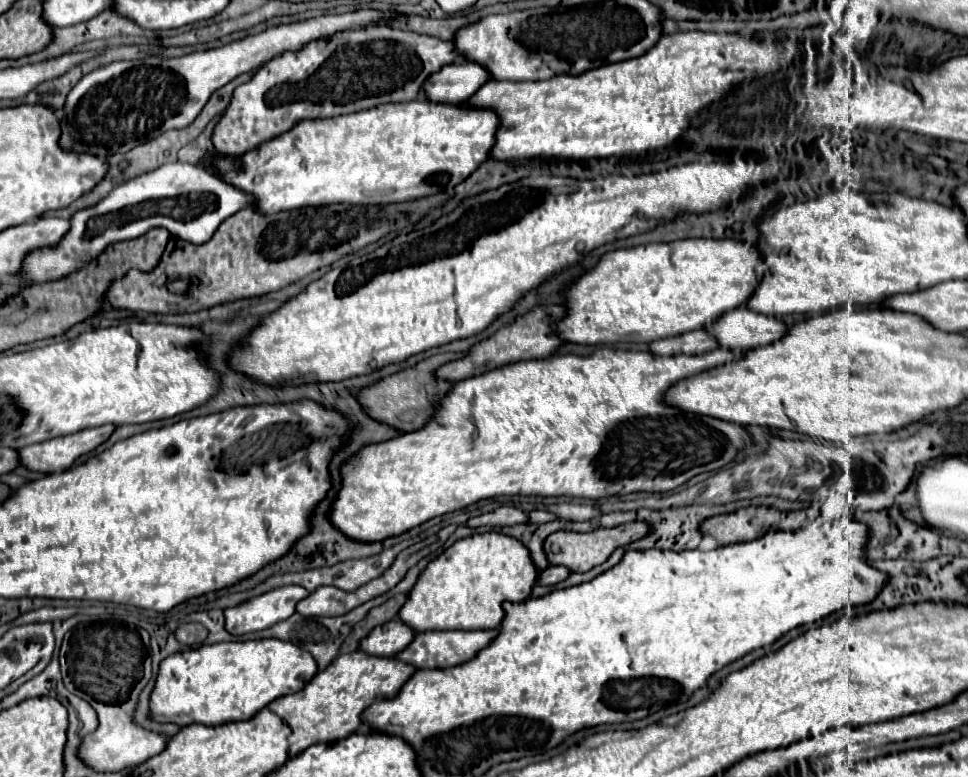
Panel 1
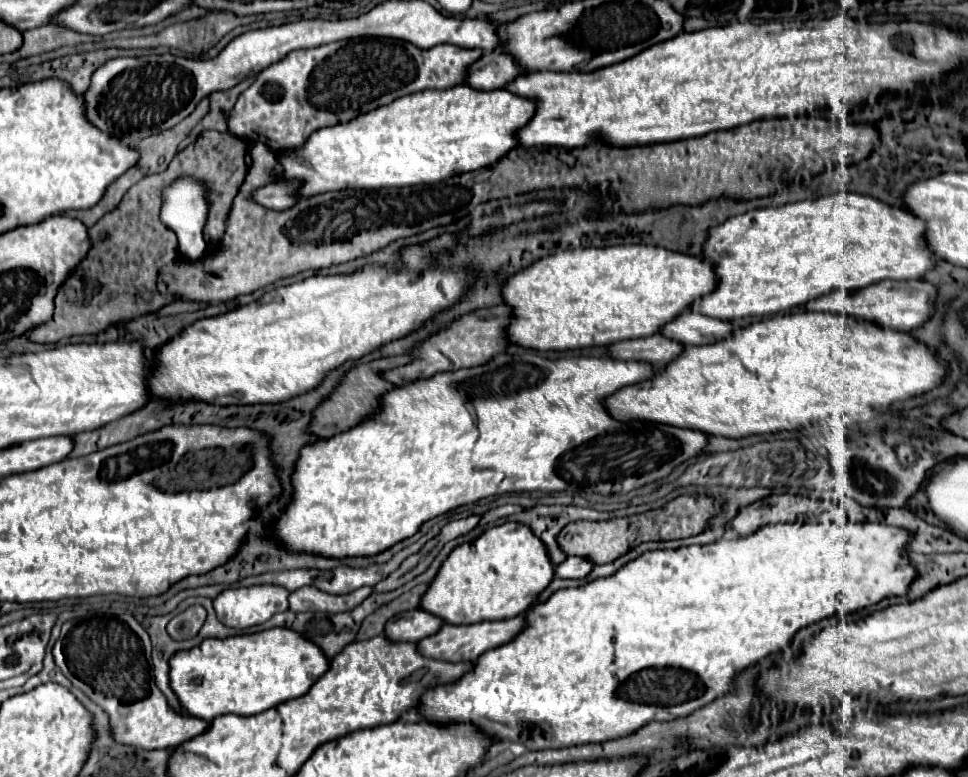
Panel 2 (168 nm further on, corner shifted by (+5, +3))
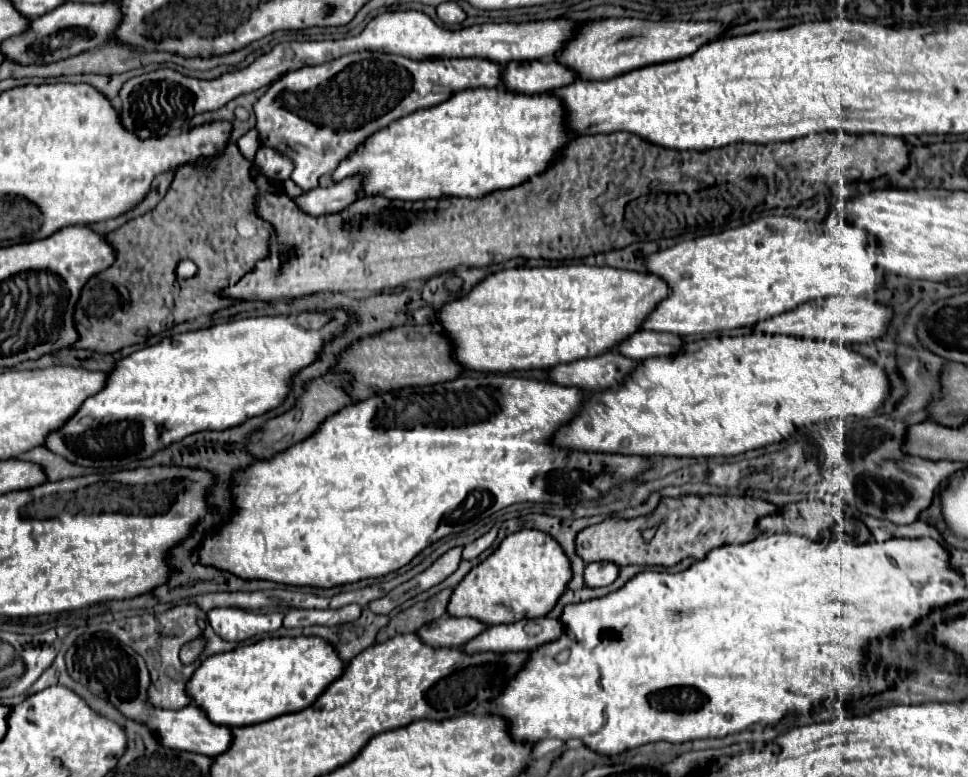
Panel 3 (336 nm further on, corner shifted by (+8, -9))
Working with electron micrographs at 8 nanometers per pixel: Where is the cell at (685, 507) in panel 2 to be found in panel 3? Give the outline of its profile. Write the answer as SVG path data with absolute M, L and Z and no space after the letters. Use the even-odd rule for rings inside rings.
M687 494L679 498L661 498L659 506L647 514L633 520L607 518L595 526L585 528L577 536L577 554L589 562L613 562L617 566L641 564L641 566L675 566L685 558L703 560L711 550L727 544L745 544L757 538L755 524L759 518L777 512L777 506L751 496L731 496L731 510L725 508L727 496L699 496ZM745 524L745 526L733 526ZM657 526L653 540L647 544L643 540L643 530Z

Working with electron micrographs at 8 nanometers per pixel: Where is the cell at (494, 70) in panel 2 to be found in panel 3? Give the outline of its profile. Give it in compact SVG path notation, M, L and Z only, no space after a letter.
M555 58L547 62L509 62L503 66L503 86L523 94L555 92L567 84L573 84L579 76L571 68L563 66Z

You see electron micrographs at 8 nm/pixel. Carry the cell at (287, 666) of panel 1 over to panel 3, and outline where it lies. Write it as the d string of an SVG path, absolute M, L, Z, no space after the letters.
M297 636L297 638L263 638L249 646L237 646L231 652L209 656L187 682L187 692L193 702L207 712L211 722L225 726L247 726L259 724L265 720L273 720L281 714L299 712L311 706L325 688L335 682L345 670L345 662L339 662L339 654L335 654L335 646L323 638Z

